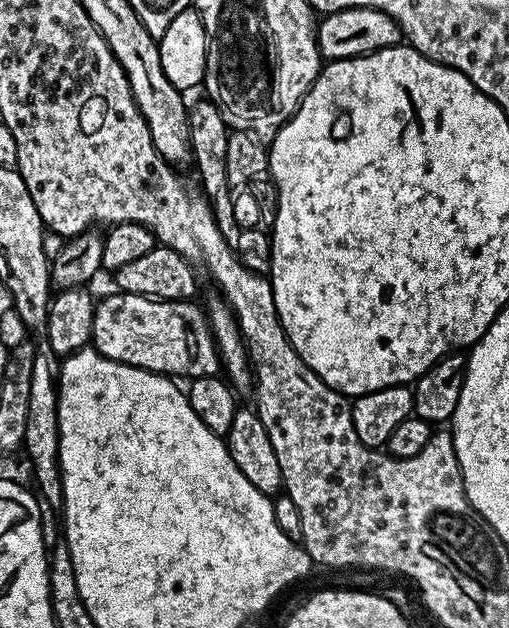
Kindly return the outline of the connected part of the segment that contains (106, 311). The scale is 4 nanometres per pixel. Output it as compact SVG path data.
M121 291L114 295L105 297L103 301L100 299L97 304L91 331L91 344L96 352L110 360L172 378L187 376L191 380L199 380L203 376L220 375L219 352L215 349L215 339L207 324L207 313L200 305L198 308L191 300L154 300L152 296Z

